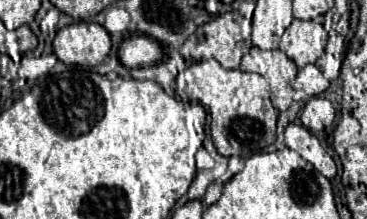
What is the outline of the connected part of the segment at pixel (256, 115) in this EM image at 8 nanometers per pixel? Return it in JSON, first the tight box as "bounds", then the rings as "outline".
{"bounds":[176,59,278,157],"outline":[[[216,59],[200,61],[190,67],[186,67],[182,73],[178,73],[176,79],[176,93],[182,101],[188,103],[202,103],[206,105],[212,123],[210,133],[212,141],[220,155],[224,157],[246,157],[260,149],[266,149],[276,141],[276,119],[278,111],[270,103],[270,91],[268,91],[266,79],[258,73],[244,73],[240,69],[228,71],[224,69]]]}

